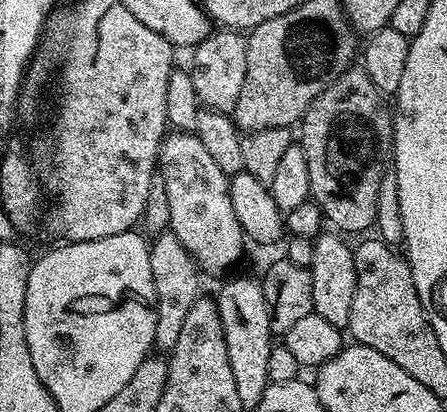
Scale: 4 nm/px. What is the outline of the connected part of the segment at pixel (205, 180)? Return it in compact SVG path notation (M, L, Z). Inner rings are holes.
M170 132L162 140L158 149L158 164L160 176L164 180L164 192L168 192L168 212L170 213L169 231L176 235L180 244L188 248L190 255L197 262L199 271L210 274L225 275L242 258L242 249L248 246L247 239L242 232L240 220L236 220L236 211L232 208L230 195L230 179L224 172L220 172L208 148L200 144L197 134L193 132Z

